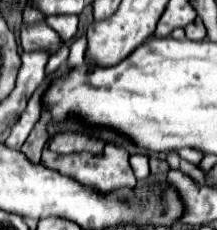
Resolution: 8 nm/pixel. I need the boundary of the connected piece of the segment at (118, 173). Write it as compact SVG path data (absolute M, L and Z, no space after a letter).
M107 144L105 146L105 152L103 156L93 156L93 154L69 154L69 156L59 156L51 150L43 150L43 158L41 158L41 164L45 168L51 168L55 172L61 172L63 176L69 176L77 182L81 182L83 186L89 186L89 188L97 188L101 190L103 194L109 194L113 190L119 190L119 188L133 188L137 184L137 178L129 166L129 154L121 148L121 146L113 146L113 144Z

